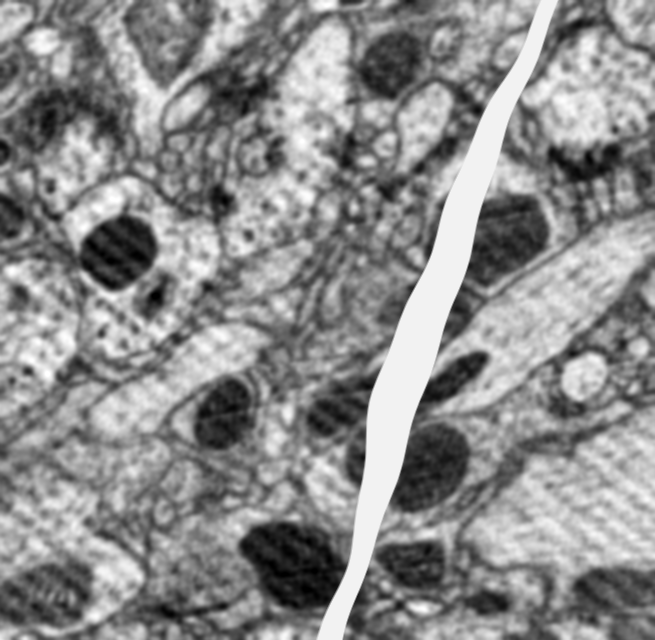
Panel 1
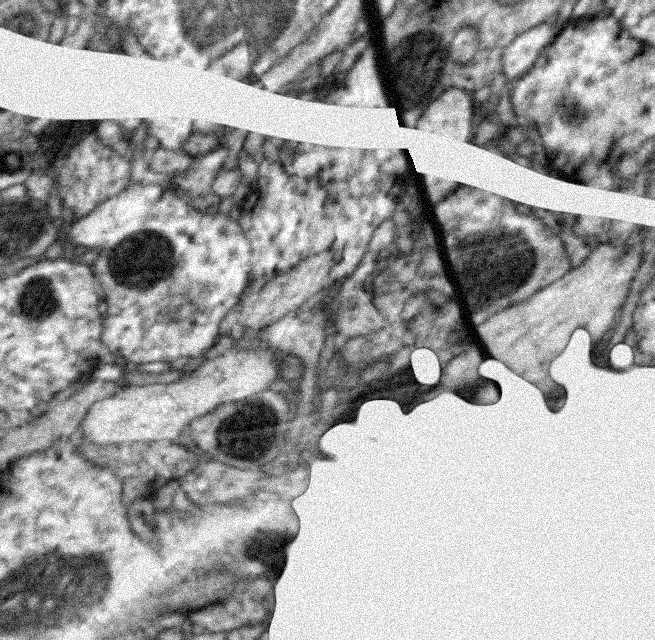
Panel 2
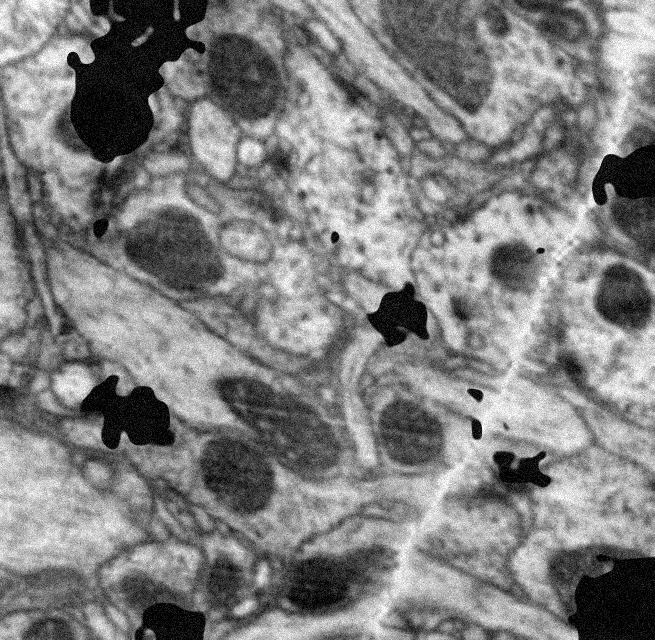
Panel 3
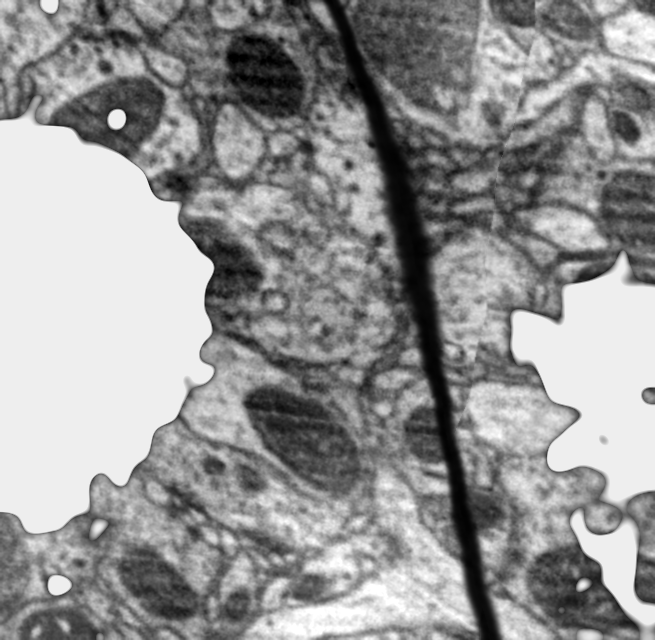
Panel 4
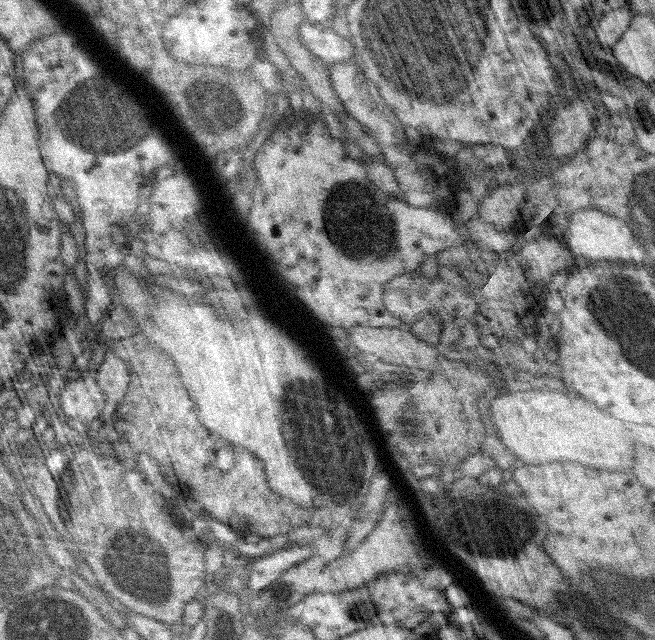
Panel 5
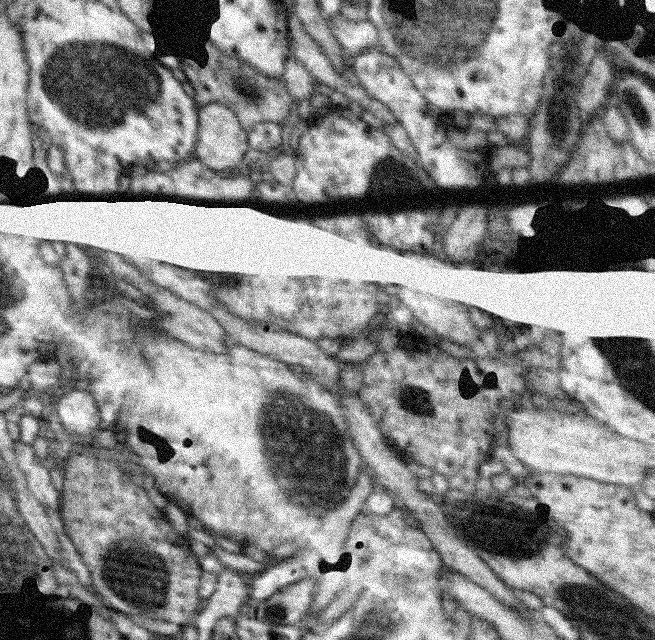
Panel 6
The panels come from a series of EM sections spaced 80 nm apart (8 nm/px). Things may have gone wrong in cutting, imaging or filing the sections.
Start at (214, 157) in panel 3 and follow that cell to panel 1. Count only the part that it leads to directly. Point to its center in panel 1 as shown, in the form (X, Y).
(420, 122)

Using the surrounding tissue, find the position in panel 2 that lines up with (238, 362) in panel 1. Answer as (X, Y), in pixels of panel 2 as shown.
(268, 381)

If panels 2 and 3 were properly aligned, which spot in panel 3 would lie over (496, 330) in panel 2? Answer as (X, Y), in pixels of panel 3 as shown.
(156, 304)

